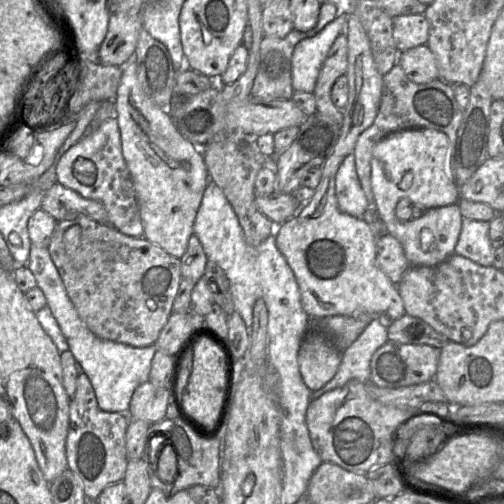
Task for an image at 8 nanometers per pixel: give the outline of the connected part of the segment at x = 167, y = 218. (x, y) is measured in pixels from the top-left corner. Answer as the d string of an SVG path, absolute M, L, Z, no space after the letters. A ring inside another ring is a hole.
M136 55L123 64L114 99L122 155L133 181L143 224L143 237L180 259L193 234L193 224L209 176L204 157L176 128L170 115L146 96L137 78Z

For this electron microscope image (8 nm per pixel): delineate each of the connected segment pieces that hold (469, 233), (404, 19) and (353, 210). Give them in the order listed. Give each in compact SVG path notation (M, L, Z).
M463 217L462 229L454 253L482 266L493 266L496 248L491 243L489 230L490 221Z
M423 14L400 15L393 18L393 39L399 52L426 45L429 23Z
M352 153L341 163L336 173L335 187L339 209L348 215L362 218L369 209L369 202L361 188Z

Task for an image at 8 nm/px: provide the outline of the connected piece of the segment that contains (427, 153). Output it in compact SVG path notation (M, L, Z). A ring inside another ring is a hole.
M404 129L380 140L372 151L371 189L378 217L379 213L395 212L401 198L408 198L427 210L457 204L460 191L450 173L447 136L436 130ZM404 175L413 177L408 189L400 187Z

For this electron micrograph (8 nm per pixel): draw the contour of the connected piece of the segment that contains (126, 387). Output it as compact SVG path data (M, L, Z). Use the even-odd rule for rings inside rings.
M31 245L26 265L42 290L52 315L56 319L69 351L83 368L94 389L97 404L102 411L127 413L135 389L149 381L152 359L157 351L155 344L147 347L132 347L123 343L104 340L93 334L79 316L70 300L59 272L53 263L48 248Z

